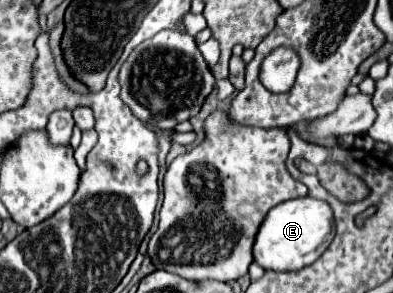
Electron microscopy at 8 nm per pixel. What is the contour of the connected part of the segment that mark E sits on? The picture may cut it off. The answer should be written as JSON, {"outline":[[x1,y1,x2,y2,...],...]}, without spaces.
{"outline":[[299,197,273,207,253,243,253,261,265,271,299,271,321,257,333,239,333,213,325,201]]}

